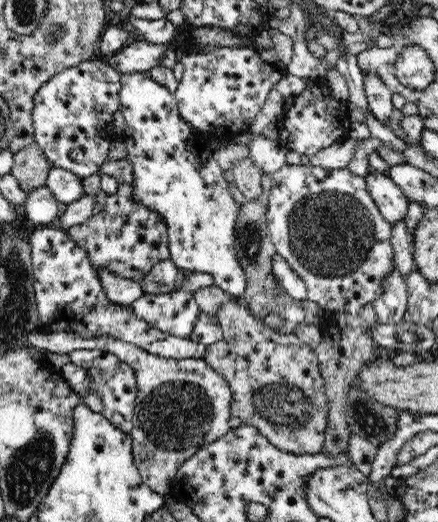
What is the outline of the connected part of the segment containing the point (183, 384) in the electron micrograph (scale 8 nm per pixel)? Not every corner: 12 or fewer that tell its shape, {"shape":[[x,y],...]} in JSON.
{"shape":[[111,335],[19,341],[101,349],[132,367],[144,484],[180,463],[231,429],[233,391],[205,358],[166,358]]}

